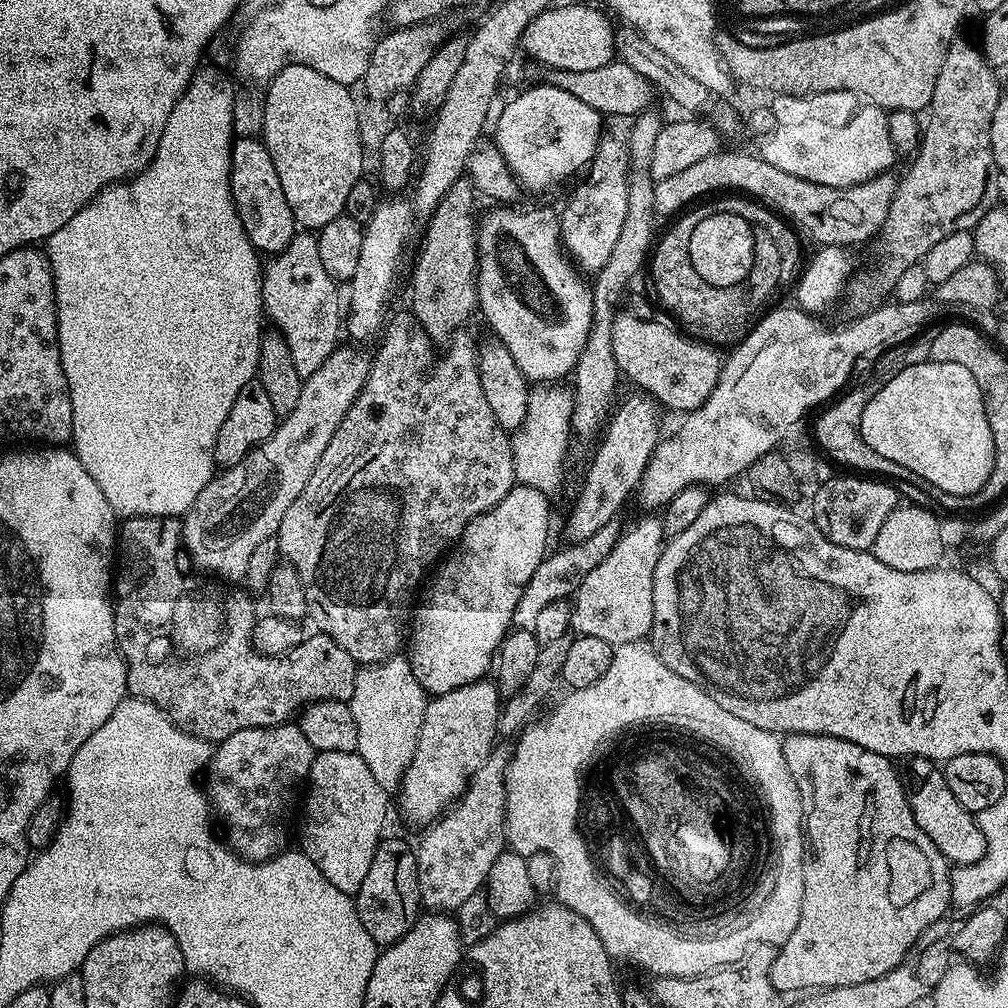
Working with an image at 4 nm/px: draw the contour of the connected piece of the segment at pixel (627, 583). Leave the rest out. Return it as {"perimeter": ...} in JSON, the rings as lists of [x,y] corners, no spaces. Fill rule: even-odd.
{"perimeter":[[[644,514],[620,533],[618,542],[582,582],[574,597],[572,628],[582,636],[644,638],[654,622],[654,570],[664,551],[664,521],[659,515]]]}

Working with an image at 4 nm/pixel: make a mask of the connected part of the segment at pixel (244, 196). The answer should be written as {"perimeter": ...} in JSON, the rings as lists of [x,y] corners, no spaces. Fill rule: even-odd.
{"perimeter":[[[244,136],[232,145],[232,169],[230,170],[230,190],[234,198],[234,206],[242,218],[242,226],[255,246],[257,253],[275,254],[281,252],[297,234],[298,225],[290,210],[290,202],[286,202],[286,194],[282,194],[282,182],[278,182],[278,170],[274,166],[274,158],[270,158],[270,150],[263,139]]]}

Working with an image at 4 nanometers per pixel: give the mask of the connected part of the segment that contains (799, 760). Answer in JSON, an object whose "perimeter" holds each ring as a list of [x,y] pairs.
{"perimeter":[[[789,732],[782,740],[782,754],[786,758],[786,766],[790,766],[790,774],[800,791],[800,801],[804,811],[804,835],[806,837],[807,856],[804,861],[804,889],[802,890],[802,914],[798,914],[798,926],[794,926],[794,934],[779,945],[772,957],[772,968],[768,972],[768,980],[773,989],[780,992],[800,992],[805,990],[823,990],[838,986],[854,986],[858,982],[870,982],[870,978],[882,978],[890,970],[894,970],[913,951],[916,940],[934,922],[945,919],[944,911],[952,904],[952,878],[949,861],[926,838],[926,834],[914,822],[914,814],[908,805],[908,793],[905,781],[896,773],[896,768],[889,757],[874,754],[874,750],[866,750],[866,746],[858,746],[854,742],[846,742],[846,738],[834,738],[822,734],[806,734],[805,732]]]}

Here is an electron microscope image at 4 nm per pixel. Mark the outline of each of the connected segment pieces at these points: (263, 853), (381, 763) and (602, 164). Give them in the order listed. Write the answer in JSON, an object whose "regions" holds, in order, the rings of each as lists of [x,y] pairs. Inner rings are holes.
{"regions":[[[[285,722],[273,728],[251,728],[238,730],[238,734],[230,734],[230,738],[219,741],[215,745],[212,759],[206,769],[208,784],[206,795],[210,801],[211,811],[215,819],[224,823],[228,831],[227,843],[233,852],[243,860],[259,862],[271,860],[285,851],[288,840],[288,819],[292,816],[292,807],[297,807],[296,791],[308,779],[308,771],[316,756],[316,749],[306,742],[306,734],[302,734],[299,726]]],[[[397,654],[381,664],[361,667],[356,674],[350,707],[358,726],[356,751],[370,766],[370,774],[389,790],[399,789],[404,772],[414,758],[422,734],[423,716],[430,701],[429,693],[414,678],[407,655]]],[[[605,135],[587,169],[588,180],[582,181],[573,190],[564,213],[558,216],[561,245],[581,273],[600,272],[618,243],[618,233],[622,230],[628,205],[628,160],[630,153],[627,143],[616,136]]]]}

